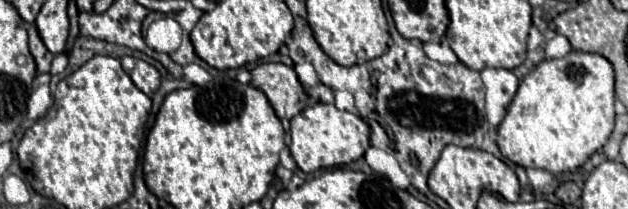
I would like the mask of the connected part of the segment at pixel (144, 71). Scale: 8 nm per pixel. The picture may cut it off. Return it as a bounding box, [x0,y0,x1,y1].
[121,56,161,96]

